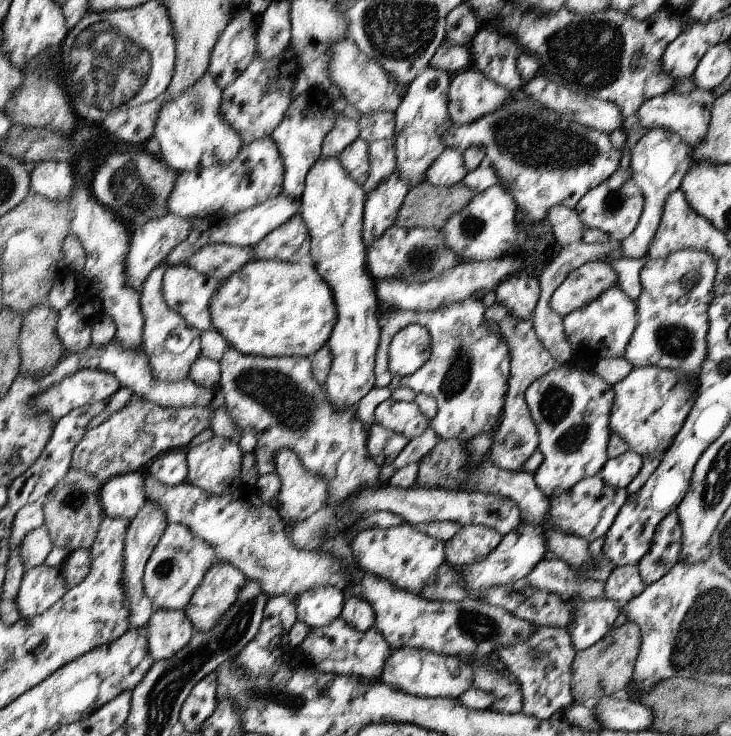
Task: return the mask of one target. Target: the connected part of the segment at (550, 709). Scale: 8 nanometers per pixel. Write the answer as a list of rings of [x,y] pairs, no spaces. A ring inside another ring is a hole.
[[[534,625],[532,634],[514,646],[506,646],[497,650],[500,660],[506,664],[518,678],[524,702],[522,702],[522,713],[538,720],[560,720],[565,718],[567,708],[573,703],[574,697],[571,691],[571,664],[576,656],[576,648],[572,646],[570,633],[564,628],[554,628],[553,626]],[[560,682],[561,692],[554,698],[546,696],[546,691],[550,684]]]

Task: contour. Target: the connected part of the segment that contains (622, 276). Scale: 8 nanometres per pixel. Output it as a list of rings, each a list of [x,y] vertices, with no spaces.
[[[644,254],[644,258],[606,258],[606,262],[618,272],[618,284],[623,291],[633,300],[637,301],[642,286],[640,282],[640,271],[650,258],[649,254]]]

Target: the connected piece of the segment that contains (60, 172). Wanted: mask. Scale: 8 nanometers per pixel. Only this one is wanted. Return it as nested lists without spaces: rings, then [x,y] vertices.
[[[54,160],[36,162],[30,176],[30,191],[42,194],[54,202],[66,200],[75,181],[73,164]]]

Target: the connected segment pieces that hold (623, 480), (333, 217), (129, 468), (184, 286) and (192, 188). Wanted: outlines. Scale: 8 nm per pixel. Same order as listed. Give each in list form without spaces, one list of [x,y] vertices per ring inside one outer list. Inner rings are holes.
[[[628,450],[608,459],[599,474],[611,487],[624,489],[638,476],[643,465],[642,459],[634,450]]]
[[[326,158],[326,160],[318,159],[308,171],[304,192],[300,198],[300,216],[310,231],[309,261],[317,267],[317,271],[325,277],[326,284],[332,289],[338,315],[327,342],[332,352],[332,366],[323,384],[328,402],[334,410],[346,410],[354,406],[375,386],[374,367],[381,335],[378,324],[381,307],[376,296],[376,280],[367,268],[366,247],[362,238],[366,197],[367,193],[364,192],[364,188],[348,176],[348,172],[342,168],[342,163],[338,162],[338,158]]]
[[[134,397],[108,420],[86,431],[84,438],[74,448],[71,466],[88,472],[101,483],[114,476],[136,472],[157,456],[188,446],[194,436],[210,426],[210,418],[214,412],[209,406],[172,410],[142,397]]]
[[[184,264],[168,266],[162,282],[164,300],[174,312],[201,332],[213,328],[210,300],[217,281]]]
[[[272,136],[260,138],[248,146],[243,143],[238,156],[230,164],[214,164],[204,171],[193,170],[178,174],[174,191],[166,200],[166,210],[182,218],[196,220],[196,227],[206,229],[216,219],[232,217],[282,194],[284,180],[285,162],[277,143]]]

